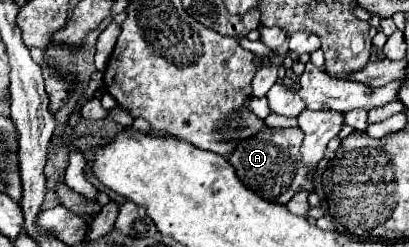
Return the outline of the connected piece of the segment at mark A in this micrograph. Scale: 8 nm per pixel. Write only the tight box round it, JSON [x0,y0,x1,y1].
[228,128,312,204]

